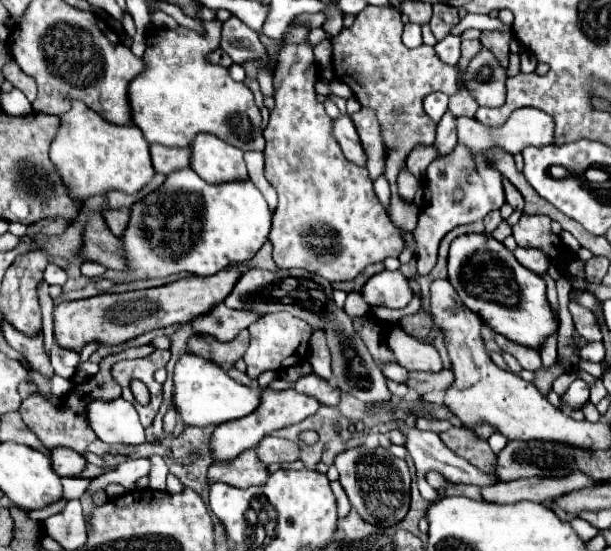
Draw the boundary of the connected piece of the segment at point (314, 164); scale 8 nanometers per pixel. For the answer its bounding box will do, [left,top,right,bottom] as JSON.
[264,25,404,281]

